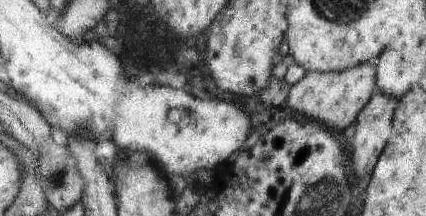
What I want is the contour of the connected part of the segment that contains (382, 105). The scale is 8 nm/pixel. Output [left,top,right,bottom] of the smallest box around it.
[352,94,396,179]

